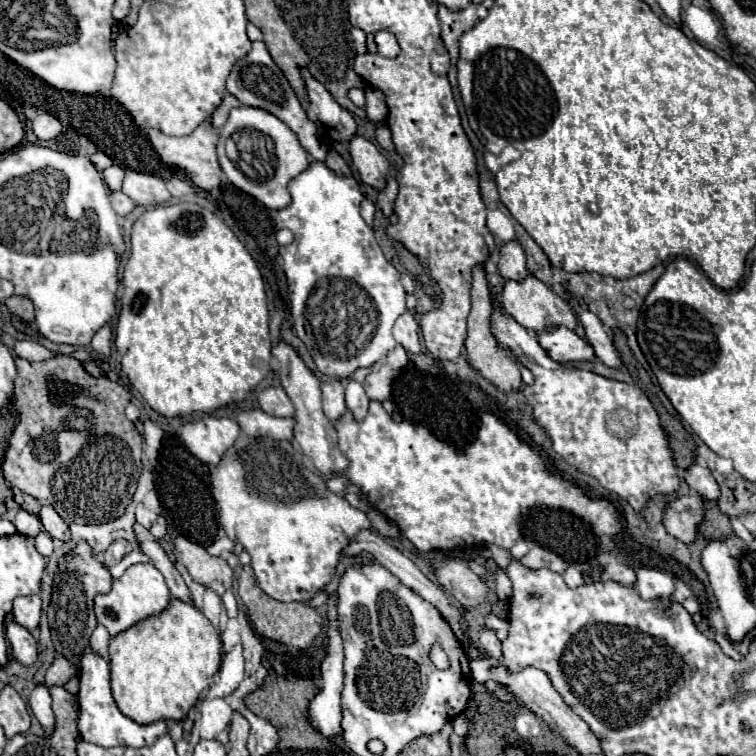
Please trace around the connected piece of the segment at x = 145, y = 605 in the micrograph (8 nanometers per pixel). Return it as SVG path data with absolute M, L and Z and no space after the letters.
M134 564L124 572L124 576L120 580L116 580L112 584L112 590L108 594L96 596L94 612L96 612L98 622L106 626L110 636L116 636L116 634L128 630L130 626L138 624L140 620L164 612L170 604L170 598L172 596L164 582L164 576L152 564Z

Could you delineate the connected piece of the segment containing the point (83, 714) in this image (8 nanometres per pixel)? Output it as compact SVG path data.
M90 648L84 650L84 654L80 656L80 692L78 692L78 706L80 706L80 732L82 738L86 742L110 748L110 746L134 746L134 748L142 748L142 746L152 746L152 742L156 742L156 738L160 738L160 734L168 732L166 722L154 722L148 726L140 726L136 722L132 722L130 718L126 718L114 698L112 698L112 690L110 690L110 666L108 662L94 654Z

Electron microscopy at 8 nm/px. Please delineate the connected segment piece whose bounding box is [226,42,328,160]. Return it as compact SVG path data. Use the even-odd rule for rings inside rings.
M252 42L252 50L246 54L246 58L242 58L242 60L238 60L234 64L234 68L232 68L230 76L228 76L228 82L226 82L226 90L230 94L234 94L244 106L262 108L262 110L268 110L270 114L274 114L276 118L280 118L298 136L300 146L314 160L324 160L326 158L328 146L322 146L322 142L318 140L316 124L308 118L304 104L300 102L300 98L296 96L296 92L292 90L292 86L284 78L282 70L276 66L272 56L268 54L264 42Z

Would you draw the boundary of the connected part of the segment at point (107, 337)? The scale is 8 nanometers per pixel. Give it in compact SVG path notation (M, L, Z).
M104 326L96 332L96 336L92 338L92 350L100 356L110 356L110 346L112 346L112 330L110 326Z

